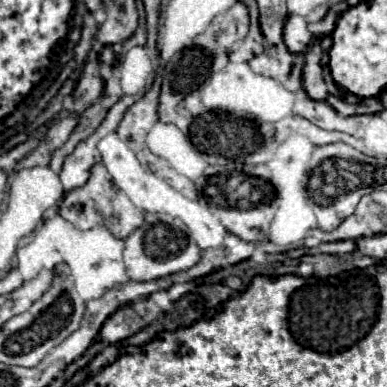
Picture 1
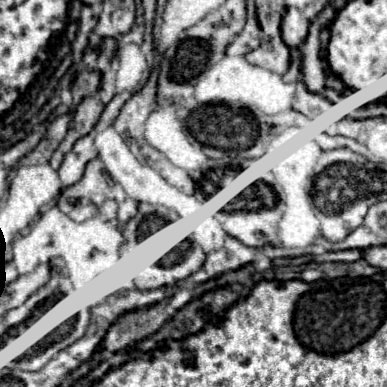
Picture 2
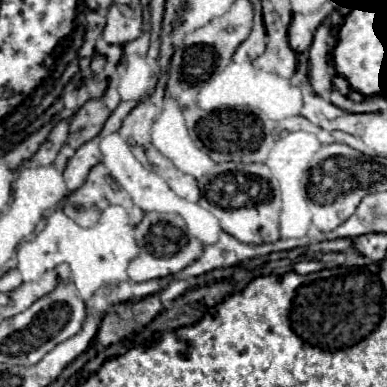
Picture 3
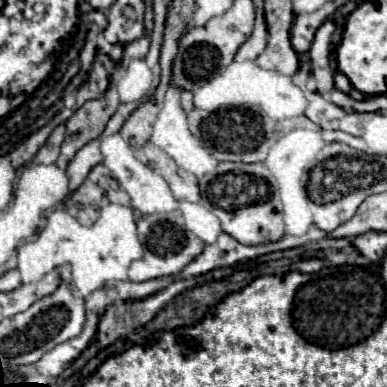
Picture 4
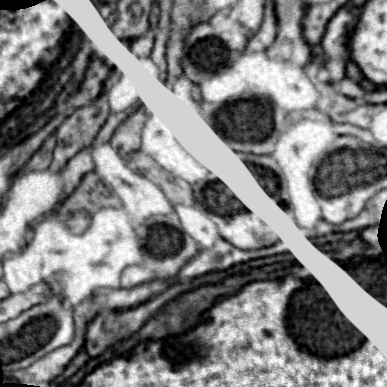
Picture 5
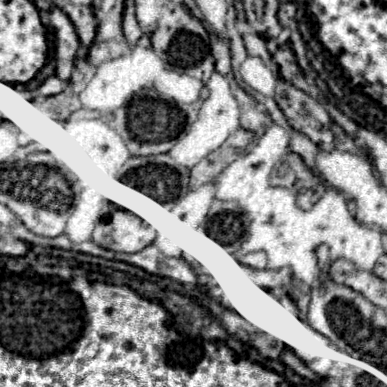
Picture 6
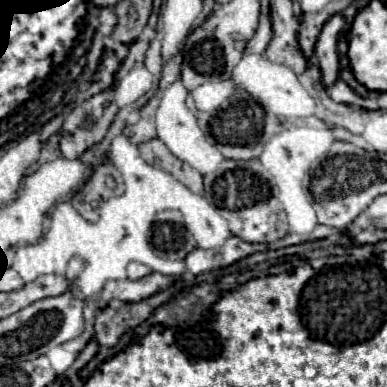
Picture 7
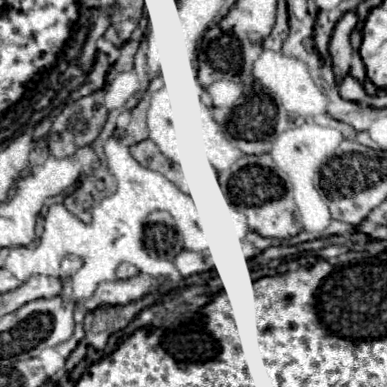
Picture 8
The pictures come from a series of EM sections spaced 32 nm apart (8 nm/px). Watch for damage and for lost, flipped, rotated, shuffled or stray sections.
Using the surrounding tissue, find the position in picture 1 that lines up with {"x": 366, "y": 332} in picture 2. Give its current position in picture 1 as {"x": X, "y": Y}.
{"x": 364, "y": 329}

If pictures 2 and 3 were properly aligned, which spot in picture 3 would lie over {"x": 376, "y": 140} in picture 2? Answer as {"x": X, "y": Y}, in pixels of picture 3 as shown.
{"x": 372, "y": 135}

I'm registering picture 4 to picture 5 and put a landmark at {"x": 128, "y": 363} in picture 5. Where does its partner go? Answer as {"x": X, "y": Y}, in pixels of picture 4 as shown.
{"x": 143, "y": 351}

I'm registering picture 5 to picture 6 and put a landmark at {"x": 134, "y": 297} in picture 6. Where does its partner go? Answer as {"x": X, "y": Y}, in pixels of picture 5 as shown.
{"x": 243, "y": 293}

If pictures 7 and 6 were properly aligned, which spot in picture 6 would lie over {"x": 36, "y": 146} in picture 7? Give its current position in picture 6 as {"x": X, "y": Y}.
{"x": 356, "y": 137}

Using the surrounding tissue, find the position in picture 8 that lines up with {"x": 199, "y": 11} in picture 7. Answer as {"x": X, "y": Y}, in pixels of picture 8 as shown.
{"x": 215, "y": 8}

